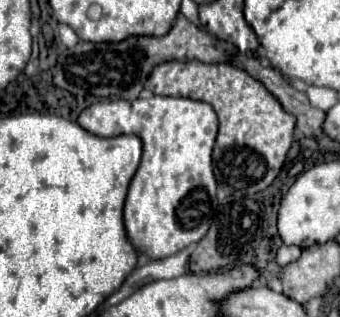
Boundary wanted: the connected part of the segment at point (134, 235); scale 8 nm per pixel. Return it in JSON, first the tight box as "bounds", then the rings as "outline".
{"bounds":[77,96,219,258],"outline":[[[153,96],[133,102],[115,98],[87,106],[77,122],[95,136],[135,134],[143,140],[143,158],[125,200],[125,228],[141,254],[165,258],[207,234],[217,196],[209,156],[219,126],[217,114],[207,102],[183,96]]]}

